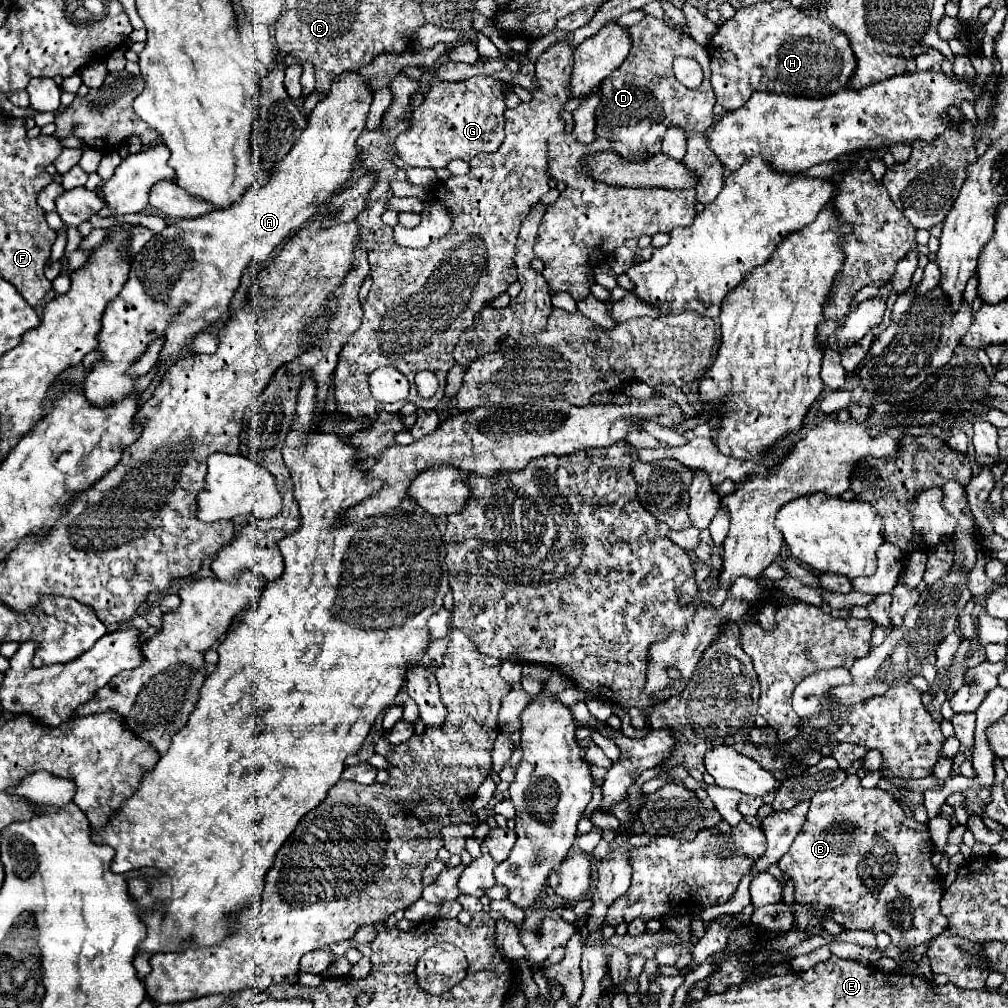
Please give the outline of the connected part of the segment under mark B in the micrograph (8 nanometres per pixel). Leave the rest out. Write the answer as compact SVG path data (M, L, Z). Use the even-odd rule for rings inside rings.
M848 774L844 784L832 790L816 792L810 800L810 812L804 828L798 832L790 850L780 858L778 866L782 872L790 874L796 882L796 902L816 904L820 912L828 906L834 908L832 920L850 930L872 930L886 932L892 944L906 948L916 948L918 944L936 938L948 928L946 916L940 910L940 898L944 894L938 870L932 860L932 838L926 824L906 818L904 810L892 796L882 788L862 788L856 774Z

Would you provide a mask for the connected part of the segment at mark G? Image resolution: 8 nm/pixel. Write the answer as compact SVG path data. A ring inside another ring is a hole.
M474 76L464 82L434 82L430 92L426 94L424 102L412 114L412 126L408 132L398 136L396 152L400 154L402 162L408 166L418 168L446 168L450 160L464 160L470 162L480 152L496 152L504 140L504 90L508 88L506 82L494 80L490 76Z

